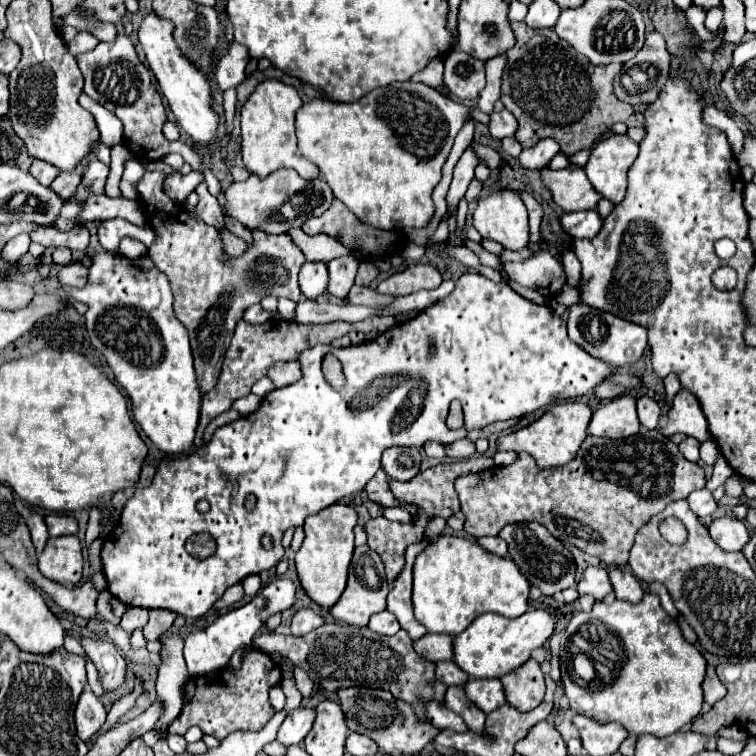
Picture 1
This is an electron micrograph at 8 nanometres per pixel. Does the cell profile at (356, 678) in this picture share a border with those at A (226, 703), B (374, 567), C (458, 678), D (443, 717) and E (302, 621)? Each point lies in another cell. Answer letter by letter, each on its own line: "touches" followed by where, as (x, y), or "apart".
A: touches (263, 651)
B: touches (349, 624)
C: touches (437, 678)
D: touches (424, 705)
E: touches (308, 632)

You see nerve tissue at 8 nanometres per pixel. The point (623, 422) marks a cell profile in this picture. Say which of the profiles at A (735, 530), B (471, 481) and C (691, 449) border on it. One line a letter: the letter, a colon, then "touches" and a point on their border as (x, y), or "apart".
A: apart
B: touches (613, 438)
C: apart

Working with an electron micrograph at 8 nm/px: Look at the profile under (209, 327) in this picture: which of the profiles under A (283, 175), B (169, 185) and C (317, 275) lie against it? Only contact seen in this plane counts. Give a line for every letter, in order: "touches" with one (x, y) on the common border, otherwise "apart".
A: touches (269, 234)
B: touches (167, 194)
C: touches (297, 278)

